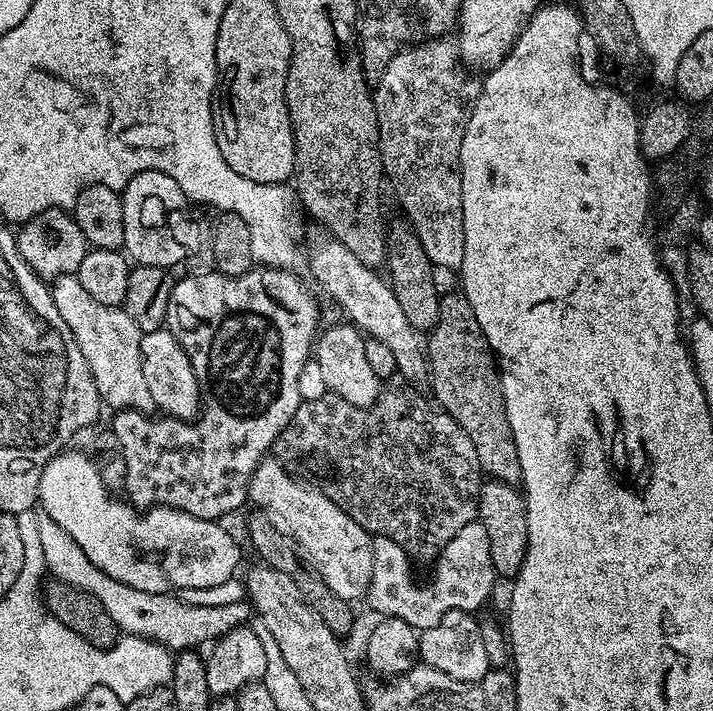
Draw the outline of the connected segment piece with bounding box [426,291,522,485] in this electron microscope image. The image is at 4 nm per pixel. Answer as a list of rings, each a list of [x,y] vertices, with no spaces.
[[[459,291],[441,295],[438,322],[427,333],[426,351],[435,403],[466,430],[470,442],[474,442],[474,450],[478,450],[480,467],[489,477],[519,485],[522,466],[518,462],[518,446],[514,446],[510,418],[506,418],[496,354],[490,342],[486,342],[486,334],[478,326],[470,302]]]

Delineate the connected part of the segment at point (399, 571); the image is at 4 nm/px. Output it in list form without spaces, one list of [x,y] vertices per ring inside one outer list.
[[[479,522],[462,526],[454,538],[434,561],[436,577],[428,584],[418,586],[414,580],[411,559],[396,542],[385,536],[375,537],[372,545],[374,570],[366,597],[367,604],[381,617],[403,619],[414,629],[423,630],[434,626],[450,610],[475,613],[488,600],[492,587],[498,583],[494,562],[490,562],[490,541]]]

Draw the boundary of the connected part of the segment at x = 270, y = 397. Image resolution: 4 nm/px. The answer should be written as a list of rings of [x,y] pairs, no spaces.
[[[253,266],[249,270],[247,279],[243,276],[223,276],[220,272],[209,270],[195,274],[184,274],[177,279],[172,286],[170,294],[170,306],[166,306],[168,315],[166,327],[174,334],[174,338],[180,344],[182,350],[188,355],[190,366],[200,383],[202,407],[200,415],[195,420],[176,420],[173,416],[163,414],[149,414],[136,412],[132,408],[126,408],[115,413],[116,416],[110,424],[110,431],[118,438],[118,446],[122,450],[122,458],[126,458],[126,482],[122,492],[133,508],[147,510],[149,508],[177,508],[186,514],[194,514],[194,518],[219,521],[220,516],[228,516],[231,512],[239,510],[243,504],[249,503],[248,487],[254,470],[266,457],[272,448],[272,443],[279,441],[284,435],[284,428],[294,418],[298,406],[302,403],[300,396],[300,379],[304,376],[304,363],[309,363],[314,352],[314,341],[318,336],[320,324],[320,310],[316,306],[316,300],[308,293],[308,288],[295,276],[295,271],[283,268],[269,268],[267,266]]]

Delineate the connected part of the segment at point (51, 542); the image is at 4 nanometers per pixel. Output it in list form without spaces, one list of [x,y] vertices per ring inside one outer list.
[[[38,515],[38,534],[42,538],[42,554],[46,557],[48,572],[86,594],[94,594],[94,598],[106,606],[106,614],[110,614],[121,633],[154,640],[169,650],[196,650],[201,647],[199,644],[211,645],[230,630],[247,625],[248,619],[253,619],[254,609],[247,599],[226,606],[194,606],[180,601],[175,594],[146,594],[122,586],[122,582],[114,582],[114,578],[102,574],[94,562],[82,554],[82,548],[70,534],[49,516]]]

